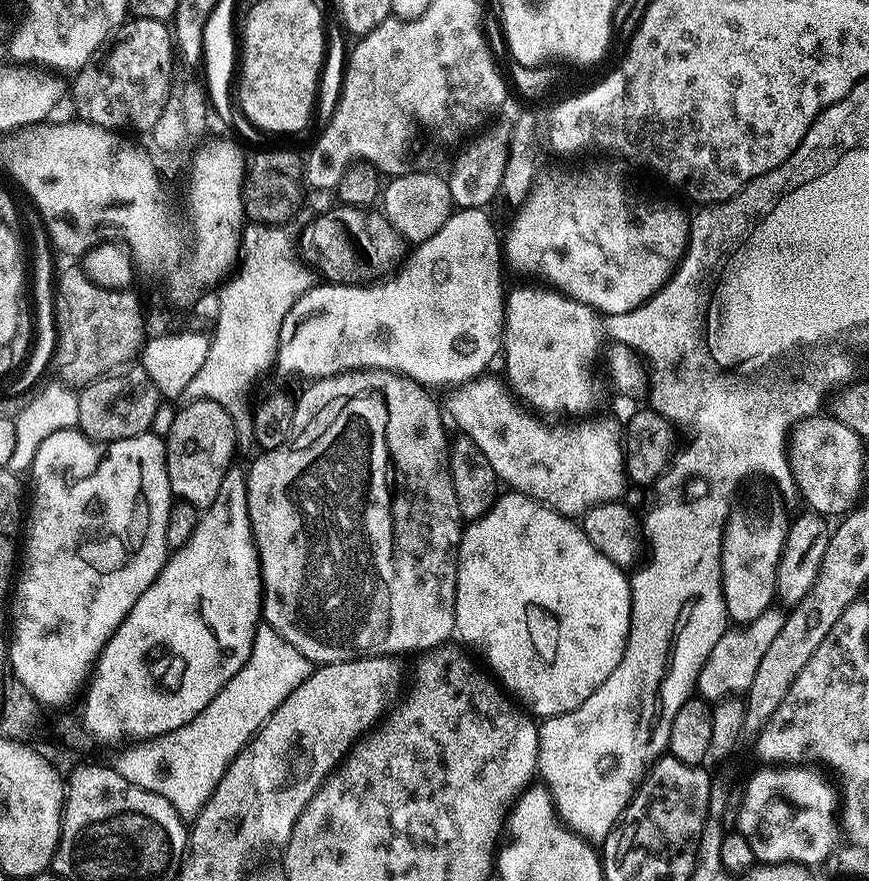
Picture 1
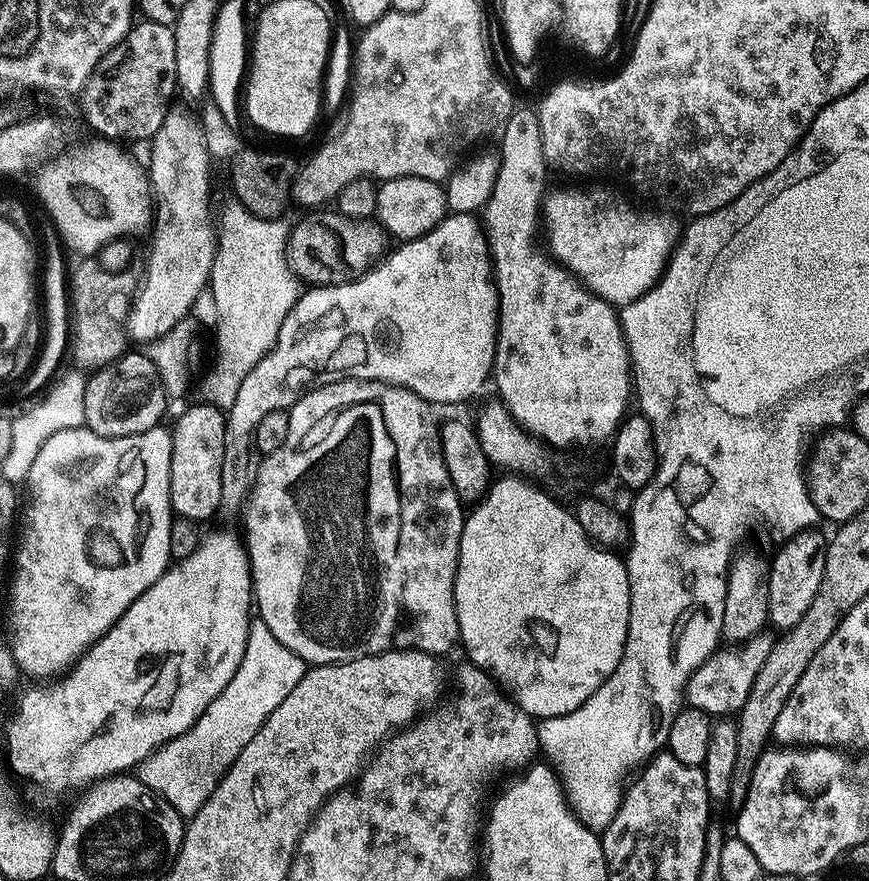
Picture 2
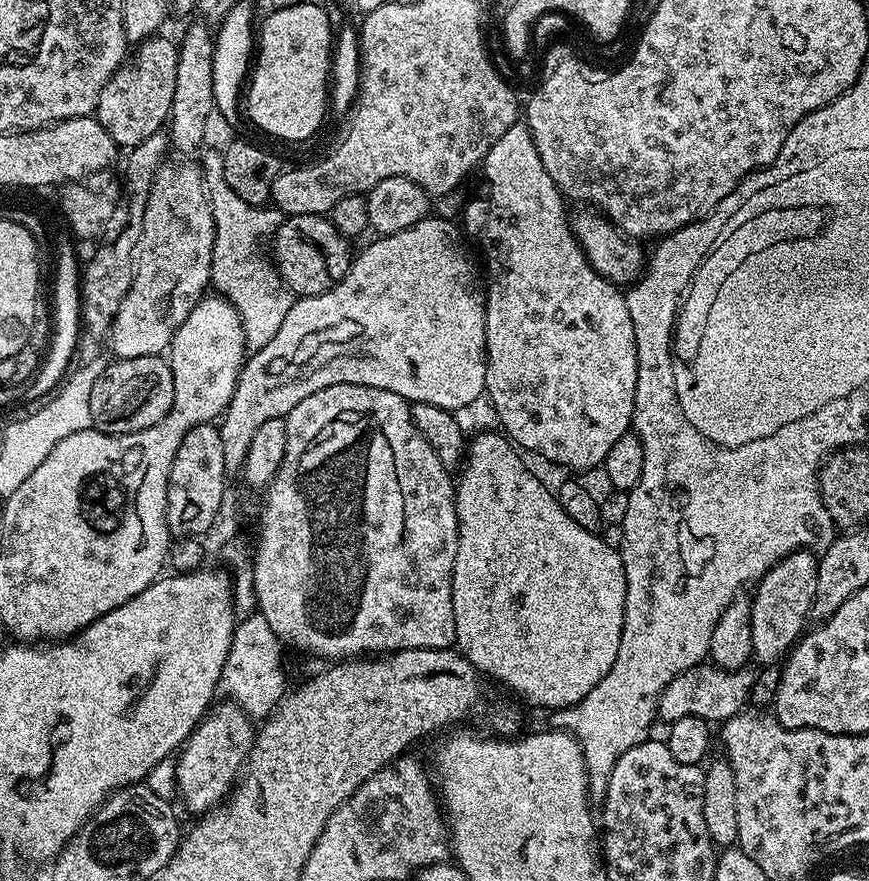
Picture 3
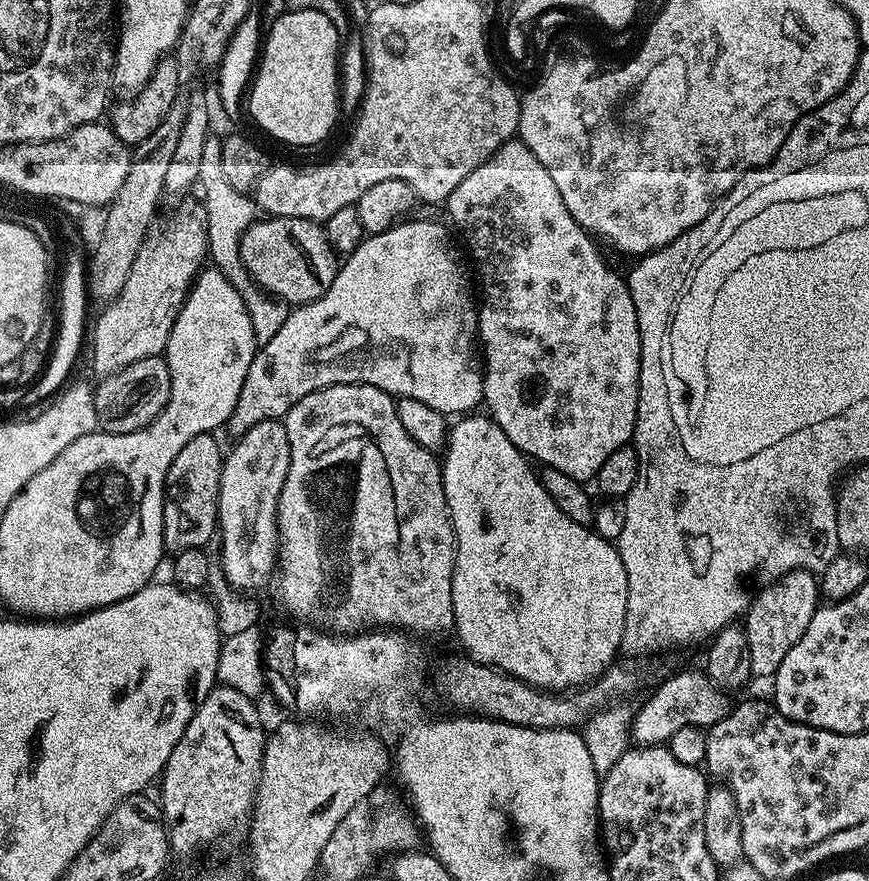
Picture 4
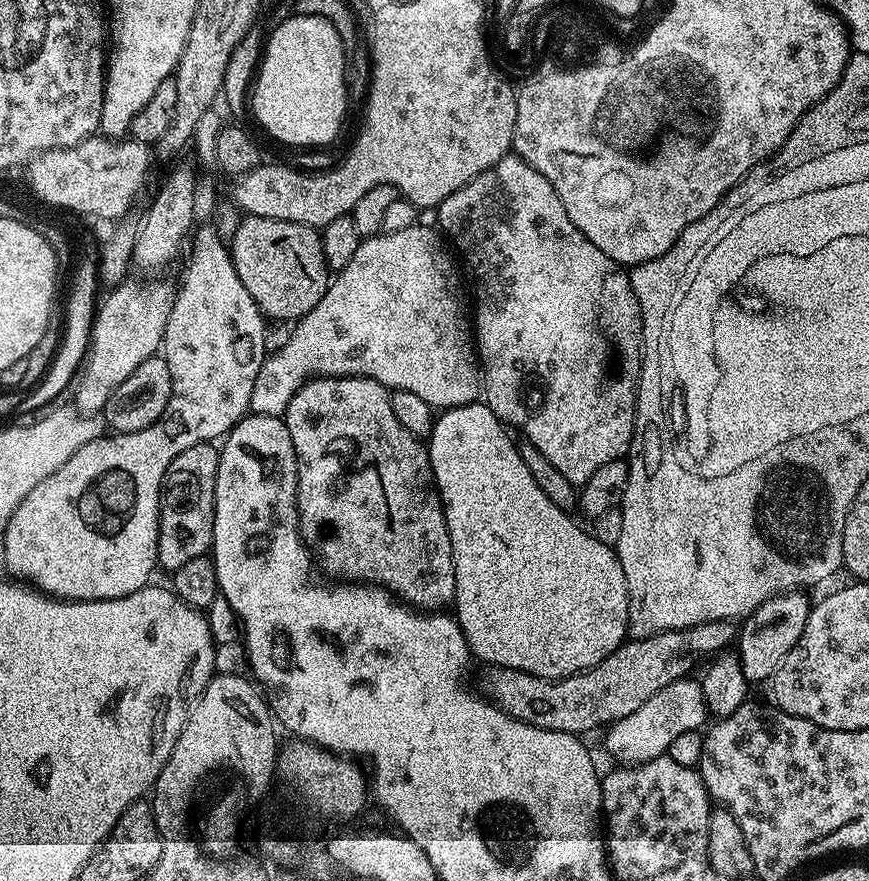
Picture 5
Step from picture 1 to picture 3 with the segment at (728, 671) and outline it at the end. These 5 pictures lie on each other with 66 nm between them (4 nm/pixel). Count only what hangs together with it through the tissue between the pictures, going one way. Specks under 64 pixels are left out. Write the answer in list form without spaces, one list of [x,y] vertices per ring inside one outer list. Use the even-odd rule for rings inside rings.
[[[701,662],[679,672],[660,695],[659,719],[671,722],[678,718],[697,716],[709,722],[723,722],[745,711],[752,695],[752,685],[757,673],[751,667],[739,668],[736,672],[727,672],[708,662]]]

